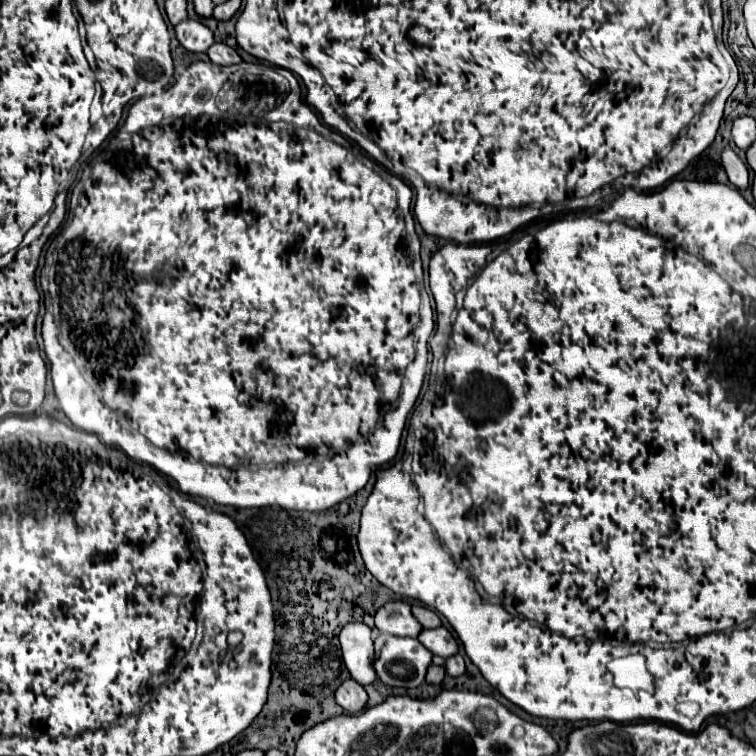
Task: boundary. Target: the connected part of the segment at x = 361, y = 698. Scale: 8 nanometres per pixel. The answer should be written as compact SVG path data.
M346 680L342 686L336 690L336 702L350 714L358 714L364 710L368 702L368 694L364 686L360 686L356 680Z

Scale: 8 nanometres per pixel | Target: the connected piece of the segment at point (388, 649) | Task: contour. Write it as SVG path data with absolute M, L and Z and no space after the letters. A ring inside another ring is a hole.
M380 634L374 640L378 680L396 688L418 688L432 664L432 654L414 638Z

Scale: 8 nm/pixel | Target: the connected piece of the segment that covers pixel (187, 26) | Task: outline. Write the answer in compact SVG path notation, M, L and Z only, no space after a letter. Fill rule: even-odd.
M184 20L176 24L176 36L180 44L190 52L206 52L214 44L214 34L200 20Z

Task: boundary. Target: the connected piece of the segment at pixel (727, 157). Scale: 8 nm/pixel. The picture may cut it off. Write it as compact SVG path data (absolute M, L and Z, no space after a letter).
M724 148L724 152L722 152L722 164L726 168L728 180L736 188L740 188L740 190L748 188L748 166L740 160L740 156L732 148Z

